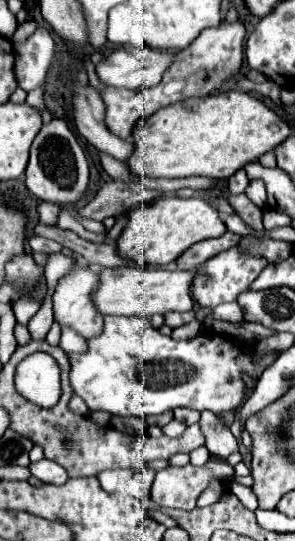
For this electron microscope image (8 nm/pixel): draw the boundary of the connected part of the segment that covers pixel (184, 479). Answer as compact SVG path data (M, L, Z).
M209 458L203 466L167 466L155 476L153 500L165 502L165 506L171 508L193 510L197 498L211 484L211 480L227 482L233 474L233 466L223 458Z

